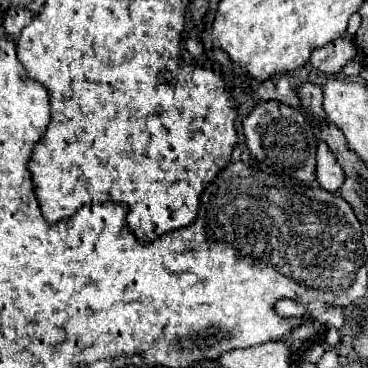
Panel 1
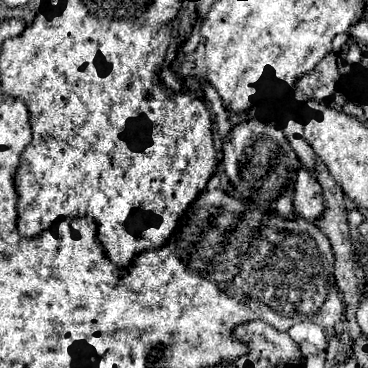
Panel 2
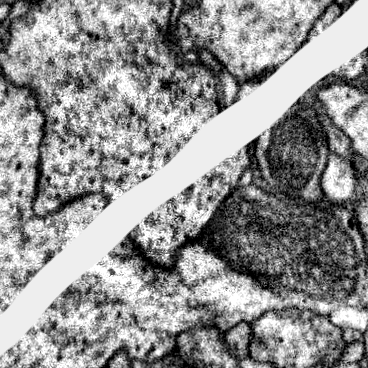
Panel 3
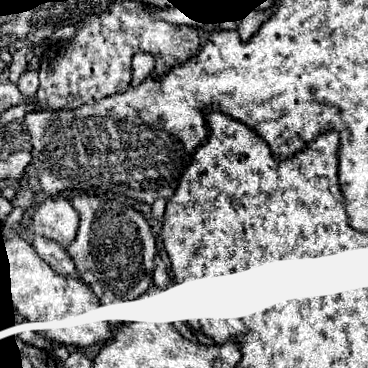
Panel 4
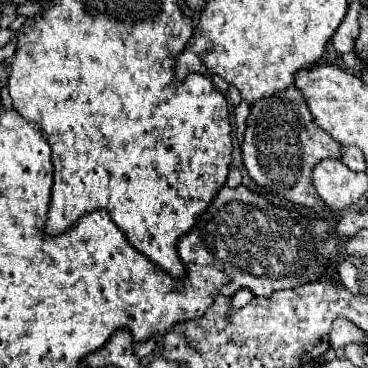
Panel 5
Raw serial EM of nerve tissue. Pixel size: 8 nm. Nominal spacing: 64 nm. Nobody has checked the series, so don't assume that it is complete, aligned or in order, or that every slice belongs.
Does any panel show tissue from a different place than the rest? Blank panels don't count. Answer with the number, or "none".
none

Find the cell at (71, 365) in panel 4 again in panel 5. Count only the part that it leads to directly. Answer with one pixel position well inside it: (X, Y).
(343, 40)

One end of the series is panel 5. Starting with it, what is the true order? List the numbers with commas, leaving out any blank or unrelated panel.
5, 4, 3, 2, 1

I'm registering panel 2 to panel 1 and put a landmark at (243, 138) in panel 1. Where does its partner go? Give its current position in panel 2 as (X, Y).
(222, 161)

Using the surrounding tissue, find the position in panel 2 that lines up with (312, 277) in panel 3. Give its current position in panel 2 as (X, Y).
(275, 291)

